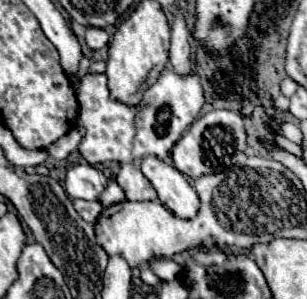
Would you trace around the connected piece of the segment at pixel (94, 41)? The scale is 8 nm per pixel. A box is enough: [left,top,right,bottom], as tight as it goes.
[85,27,109,49]

